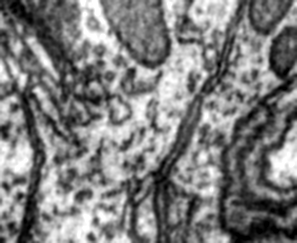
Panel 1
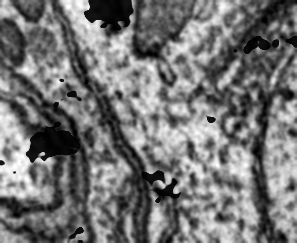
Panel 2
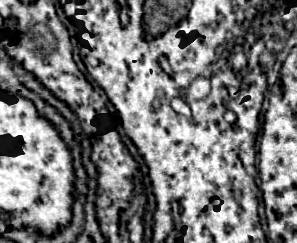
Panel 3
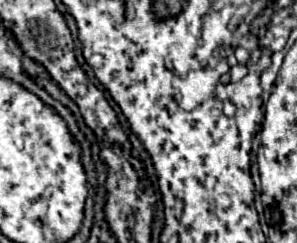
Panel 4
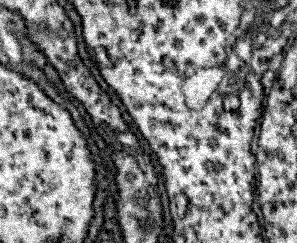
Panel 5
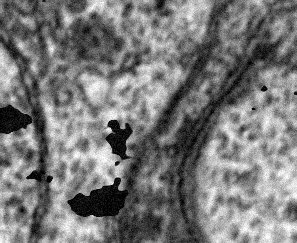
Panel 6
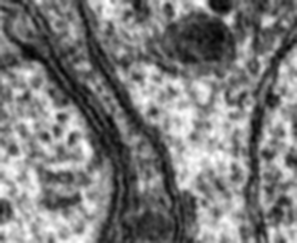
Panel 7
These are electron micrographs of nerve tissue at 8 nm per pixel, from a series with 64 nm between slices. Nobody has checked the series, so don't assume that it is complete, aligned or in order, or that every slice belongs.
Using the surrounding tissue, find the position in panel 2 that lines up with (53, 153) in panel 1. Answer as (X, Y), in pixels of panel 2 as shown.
(243, 153)

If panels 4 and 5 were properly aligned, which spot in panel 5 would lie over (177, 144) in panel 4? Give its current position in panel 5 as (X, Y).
(177, 144)

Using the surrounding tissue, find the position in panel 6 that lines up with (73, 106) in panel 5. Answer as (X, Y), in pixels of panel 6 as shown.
(223, 106)

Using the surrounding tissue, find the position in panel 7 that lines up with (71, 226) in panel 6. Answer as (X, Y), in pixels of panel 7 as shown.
(225, 226)

